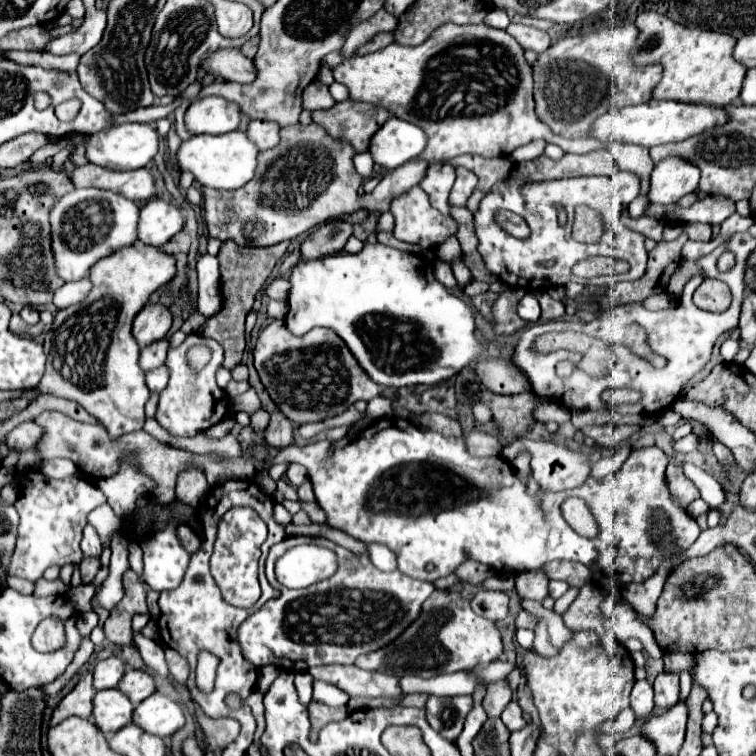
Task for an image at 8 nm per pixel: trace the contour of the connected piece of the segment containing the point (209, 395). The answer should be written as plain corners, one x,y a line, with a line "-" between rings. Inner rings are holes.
194,333
188,335
182,345
168,351
166,369
170,373
170,381
168,381
168,387
160,393
160,403
158,403
158,411
156,411
156,419
166,431
170,431
172,435
180,435
180,437
192,437
196,433
207,430
208,425
218,423
226,415
228,397
216,385
216,369
222,365
222,359
224,359
222,347
218,347
218,343
214,339
206,339
206,337
194,335
-
194,345
206,345
212,349
210,361
200,371
194,371
188,363
188,349

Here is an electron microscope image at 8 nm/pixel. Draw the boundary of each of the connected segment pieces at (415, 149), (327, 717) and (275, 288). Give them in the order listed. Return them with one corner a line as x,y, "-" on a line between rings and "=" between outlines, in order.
390,117
372,137
370,155
378,165
392,171
416,159
426,149
426,143
426,133
420,127
398,117
=
312,701
310,703
310,721
312,721
312,737
318,733
320,727
324,727
326,723
332,723
332,721
342,721
350,715
350,709
348,707
328,707
324,703
318,703
318,701
=
278,277
278,279
274,279
264,291
266,291
266,295
270,297
270,299
286,299
288,297
288,289
290,289
290,283
288,283
288,279
282,279
282,277

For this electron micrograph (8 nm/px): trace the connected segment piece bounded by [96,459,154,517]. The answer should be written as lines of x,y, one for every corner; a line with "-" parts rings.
126,459
120,463
120,471
116,475
98,479
96,485
106,495
108,505
118,517
130,515
134,511
136,499
146,497
154,487
154,483
146,475
136,471
136,467
132,467
132,463

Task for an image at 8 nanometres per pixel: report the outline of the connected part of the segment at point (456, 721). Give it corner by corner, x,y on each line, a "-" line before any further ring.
428,695
426,701
426,719
434,731
438,731
442,737
456,741
466,715
472,711
474,699
472,695
454,695
454,697
436,697

